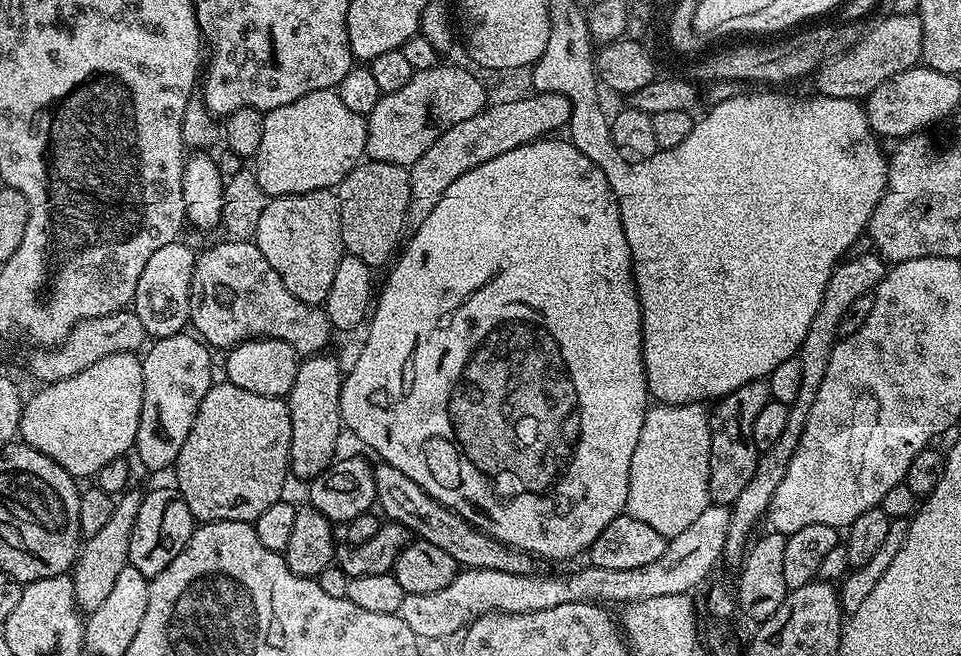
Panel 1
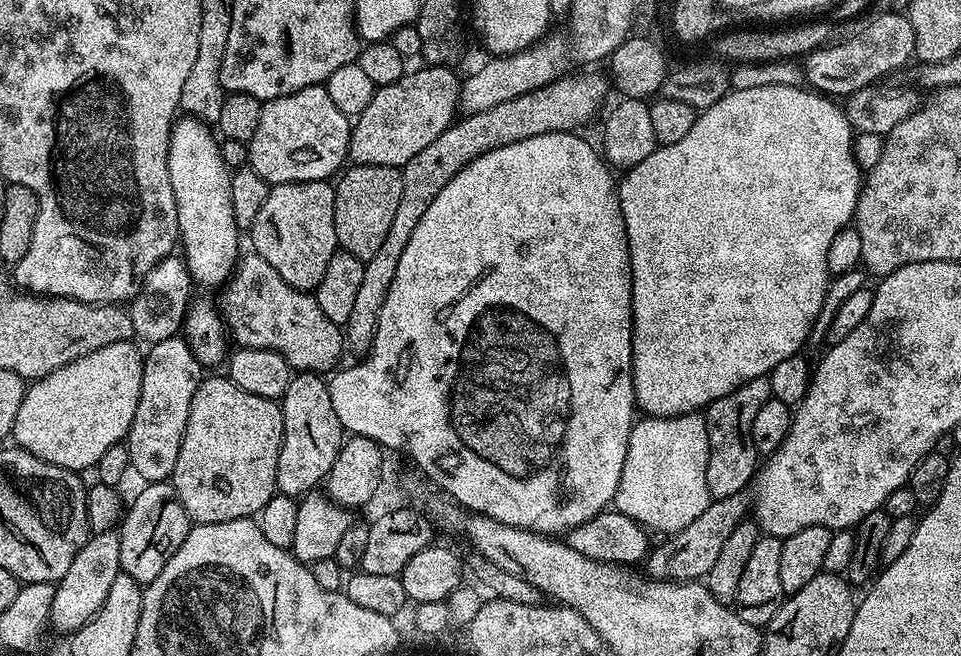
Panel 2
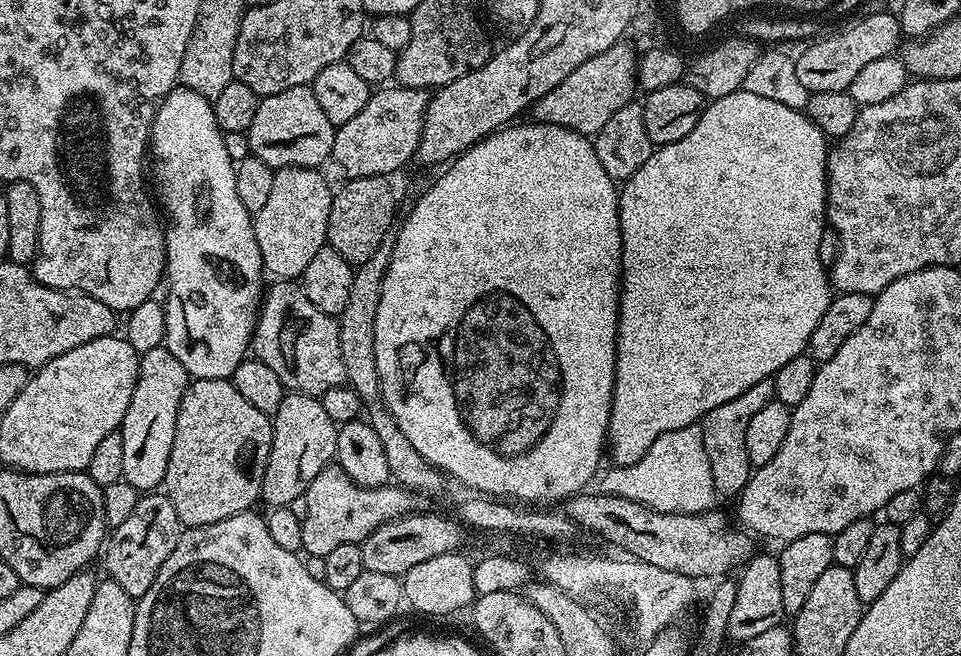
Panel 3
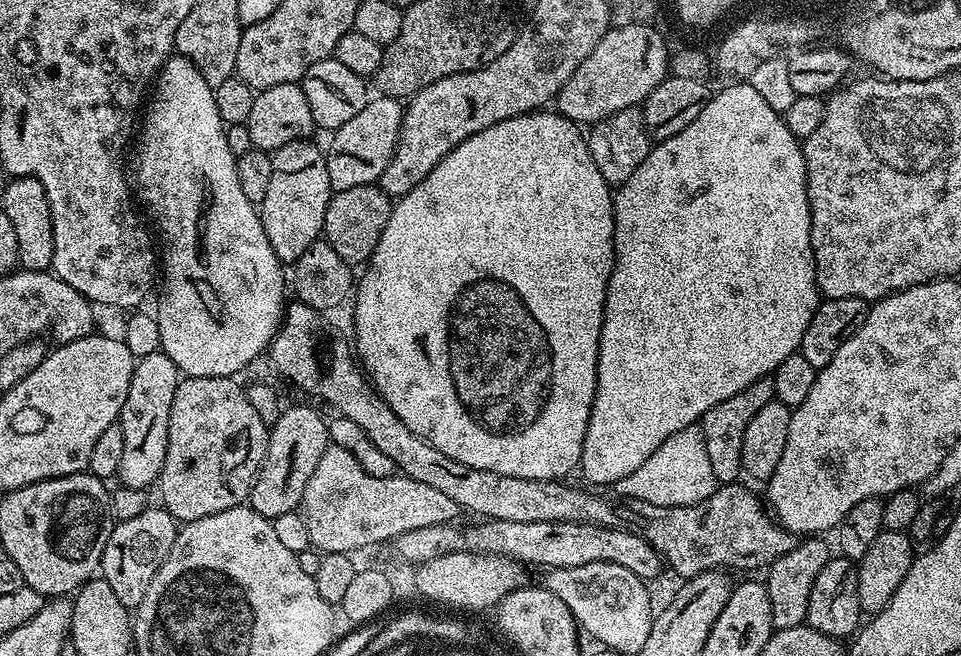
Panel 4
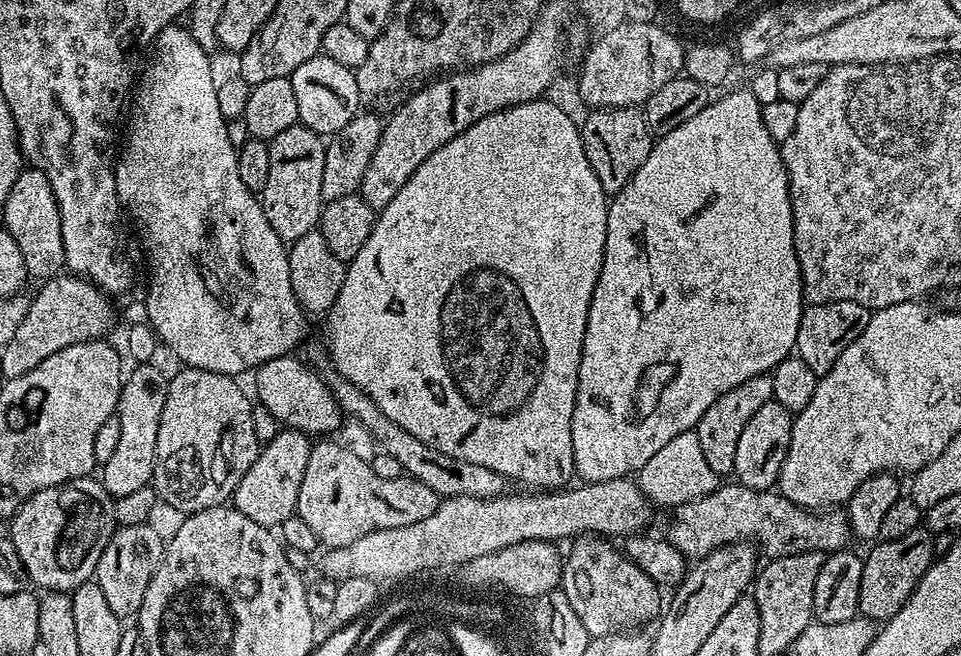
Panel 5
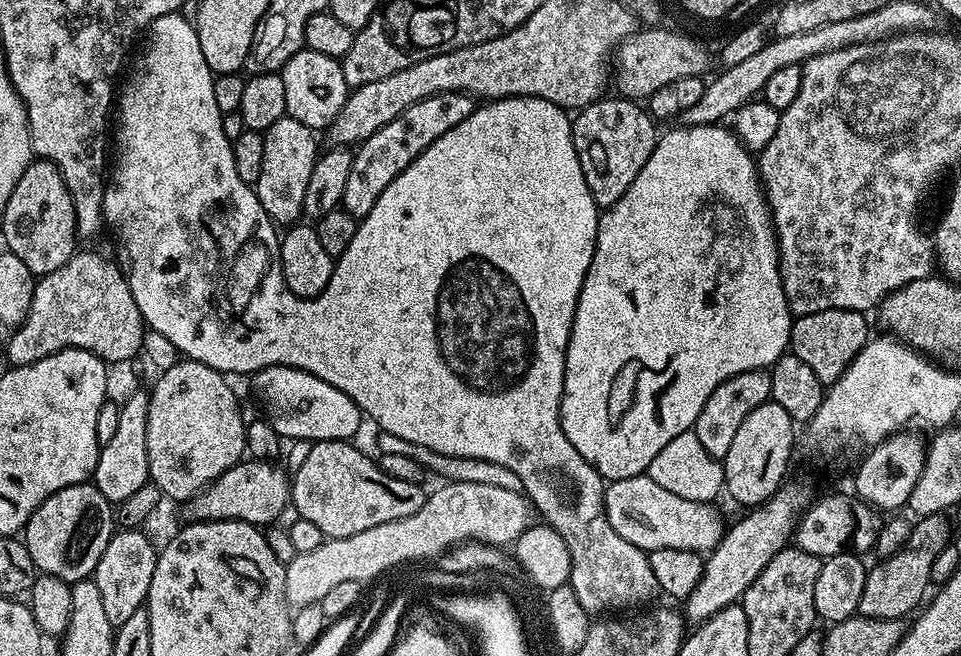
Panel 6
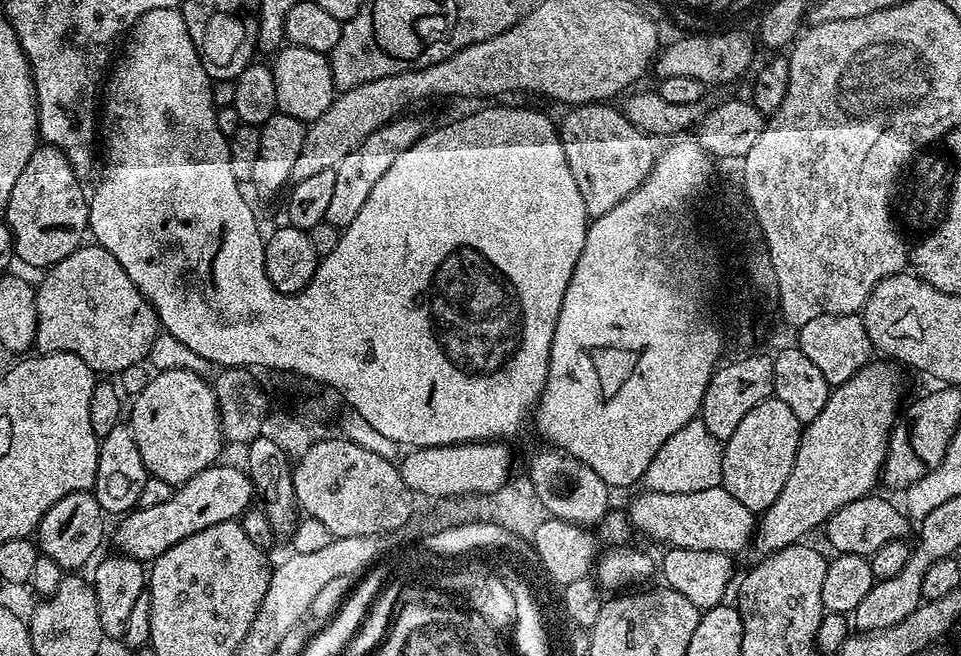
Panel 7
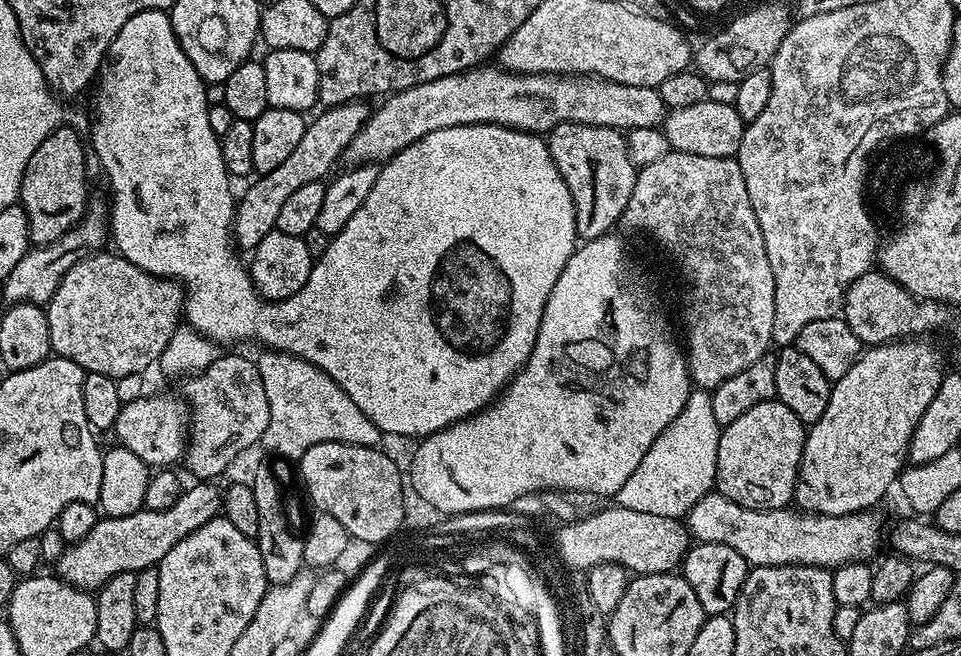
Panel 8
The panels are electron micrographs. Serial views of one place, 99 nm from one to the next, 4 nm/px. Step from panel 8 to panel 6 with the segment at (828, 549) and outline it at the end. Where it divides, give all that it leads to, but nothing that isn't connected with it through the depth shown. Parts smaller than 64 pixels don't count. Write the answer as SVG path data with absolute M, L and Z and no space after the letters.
M647 474L613 480L604 489L604 517L608 519L610 526L614 526L618 538L626 538L626 542L639 548L644 544L660 544L670 550L690 550L701 554L711 552L718 546L726 531L726 523L724 524L716 506L712 502L694 502L690 498L670 494L670 490L662 490L662 486L658 486L658 482L654 482L654 478Z

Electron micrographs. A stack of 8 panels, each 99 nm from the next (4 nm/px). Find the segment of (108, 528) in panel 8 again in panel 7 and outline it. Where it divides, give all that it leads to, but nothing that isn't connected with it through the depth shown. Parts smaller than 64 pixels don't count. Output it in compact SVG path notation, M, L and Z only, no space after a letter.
M217 462L211 468L194 474L194 478L179 485L162 506L137 507L127 513L116 528L116 544L120 547L117 549L135 560L151 562L170 550L170 546L178 546L178 542L190 534L198 534L227 520L239 521L253 507L252 479L243 467L235 468L224 463Z

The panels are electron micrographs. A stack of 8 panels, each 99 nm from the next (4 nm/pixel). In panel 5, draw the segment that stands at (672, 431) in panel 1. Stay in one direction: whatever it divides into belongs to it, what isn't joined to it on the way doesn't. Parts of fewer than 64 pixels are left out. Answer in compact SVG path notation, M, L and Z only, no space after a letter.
M695 430L678 434L678 438L670 438L646 466L638 473L640 491L653 505L675 510L679 504L694 502L694 498L702 498L710 494L718 486L718 478L714 470L706 463L702 455L702 446L698 443L698 434Z

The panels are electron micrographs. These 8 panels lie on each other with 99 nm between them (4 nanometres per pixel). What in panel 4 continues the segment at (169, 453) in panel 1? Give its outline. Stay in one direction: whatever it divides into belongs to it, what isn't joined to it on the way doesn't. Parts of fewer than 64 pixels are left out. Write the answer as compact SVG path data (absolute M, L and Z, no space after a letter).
M157 351L137 359L134 374L130 378L130 390L126 394L126 402L122 406L118 421L122 426L122 434L126 434L122 466L118 477L123 487L148 490L151 489L151 484L153 487L159 481L160 471L166 462L166 442L170 434L170 406L174 406L174 390L178 390L181 379L180 369L174 366L174 362L165 352Z

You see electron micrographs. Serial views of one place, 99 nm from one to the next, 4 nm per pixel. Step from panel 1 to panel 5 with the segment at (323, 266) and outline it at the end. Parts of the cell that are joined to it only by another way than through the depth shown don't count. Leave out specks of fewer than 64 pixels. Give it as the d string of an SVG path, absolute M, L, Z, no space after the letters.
M299 122L268 141L270 174L262 193L264 222L271 235L282 241L291 242L302 238L302 234L313 231L320 223L320 211L326 203L322 198L325 147L325 141L317 132Z

